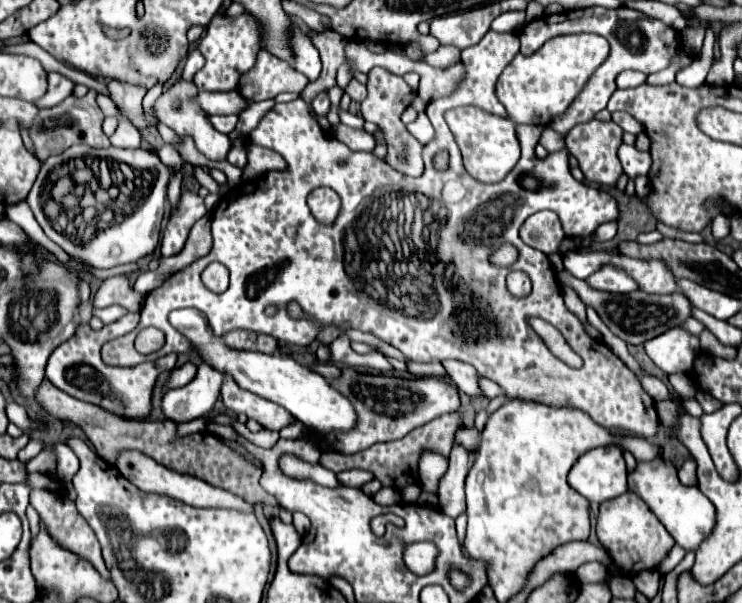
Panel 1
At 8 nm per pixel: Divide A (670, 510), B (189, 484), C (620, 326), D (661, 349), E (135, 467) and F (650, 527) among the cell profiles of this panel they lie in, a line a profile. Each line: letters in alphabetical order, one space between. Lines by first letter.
A
B E
C
D
F

